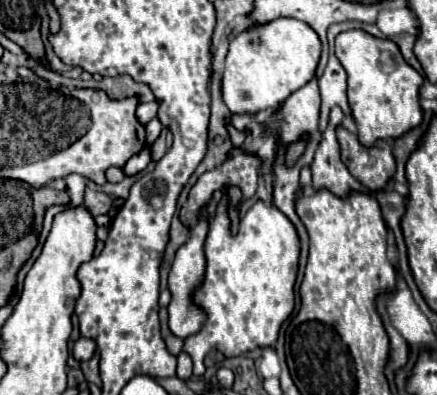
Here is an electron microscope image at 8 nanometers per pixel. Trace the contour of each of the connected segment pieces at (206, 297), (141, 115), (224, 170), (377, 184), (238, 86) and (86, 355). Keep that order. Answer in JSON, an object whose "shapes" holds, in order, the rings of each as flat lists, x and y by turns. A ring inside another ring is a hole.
{"shapes":[[[221,202,209,226,205,258,205,280,193,298,207,312,207,322,199,334,185,338,183,344,183,350,193,360,195,376,205,372,203,358,211,350,233,358,275,344,279,326,293,312,295,304,293,284,297,276,299,238,293,224,275,206,265,206,263,202,255,202,247,210,241,222,241,238,233,238,229,234,225,202]],[[145,102,137,106,137,118,141,124,147,124,155,116,157,116,157,102]],[[233,148,233,150,229,150,225,162,221,162,221,164,215,166,213,170,207,170,205,174,201,174,201,176,197,178,197,182,191,186,191,190,189,190,189,194,187,194,187,200,185,200,185,204,183,204,181,210,179,210,181,222,183,222,185,226,193,226,193,224,197,222,197,212,201,212,201,208,211,200,211,194,213,194,217,188,225,186,225,184,227,184,227,186,239,186,239,188,241,188,241,194,243,194,241,200,249,200,249,198,255,194,255,190,257,190,259,170,261,170,263,162,265,162,265,160,263,160,261,156,249,154,249,152,245,152,243,148]],[[337,128,337,138,341,144,341,160,347,170,369,190,379,192,395,176,395,158,391,152,389,140,379,140,373,148,365,148,359,138,345,130]],[[293,18,255,24,249,30,233,34,221,78,223,102,235,114,257,114,265,108,277,106,315,76,319,54,321,40,317,32,313,32,309,24]],[[79,338,73,346,73,356,77,360,89,360,93,356,93,352,95,352,95,342,89,338]]]}

